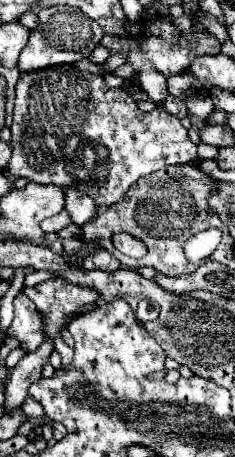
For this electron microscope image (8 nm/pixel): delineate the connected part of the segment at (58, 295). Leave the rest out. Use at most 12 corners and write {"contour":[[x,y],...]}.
{"contour":[[60,278],[24,286],[22,292],[46,314],[44,334],[54,340],[62,364],[74,350],[58,328],[84,304],[98,302],[92,288]]}

